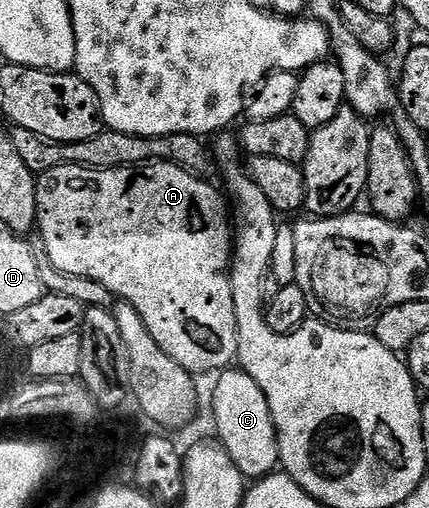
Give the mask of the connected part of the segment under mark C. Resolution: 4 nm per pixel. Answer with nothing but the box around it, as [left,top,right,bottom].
[212,368,280,480]

